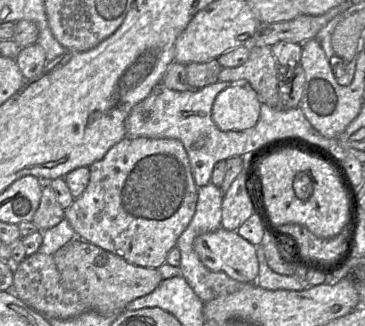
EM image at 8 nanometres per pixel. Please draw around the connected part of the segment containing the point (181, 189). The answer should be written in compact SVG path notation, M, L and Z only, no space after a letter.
M125 137L120 142L113 145L103 159L93 163L89 169L90 180L86 190L79 198L74 199L72 205L65 210L65 217L73 227L76 238L86 240L135 266L158 269L161 265L166 263L168 253L176 247L179 237L192 220L198 200L198 187L194 182L188 154L183 144L173 138Z

